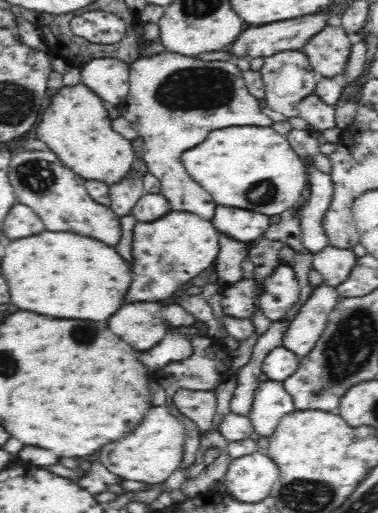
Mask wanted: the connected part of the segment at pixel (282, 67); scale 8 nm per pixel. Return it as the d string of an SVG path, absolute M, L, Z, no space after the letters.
M299 49L283 50L265 57L259 72L263 79L266 106L287 117L297 116L296 105L314 93L321 80L312 68L308 55Z

